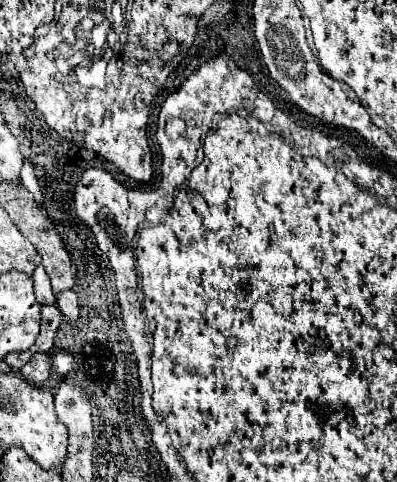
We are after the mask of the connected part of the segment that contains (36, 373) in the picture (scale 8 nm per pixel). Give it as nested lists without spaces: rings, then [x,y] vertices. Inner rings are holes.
[[[35,353],[31,360],[19,369],[21,377],[31,385],[43,384],[50,375],[52,359],[47,353]]]

